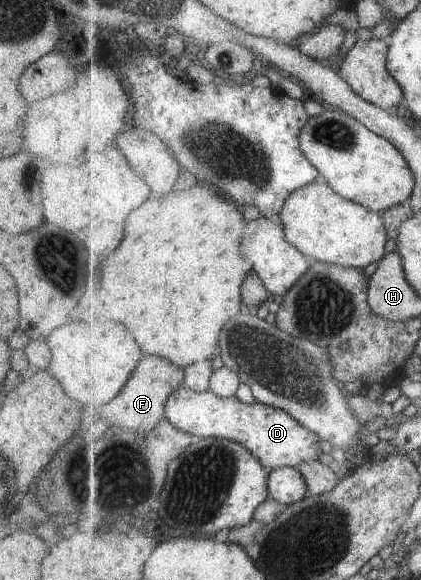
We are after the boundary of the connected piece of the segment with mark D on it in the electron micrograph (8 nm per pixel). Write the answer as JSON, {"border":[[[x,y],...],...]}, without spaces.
{"border":[[[184,385],[169,397],[165,415],[175,426],[192,435],[240,442],[254,452],[270,471],[280,466],[296,468],[302,462],[317,460],[318,454],[327,448],[324,440],[282,408],[260,404],[258,401],[242,403],[236,396],[222,397],[211,389],[196,393]]]}

